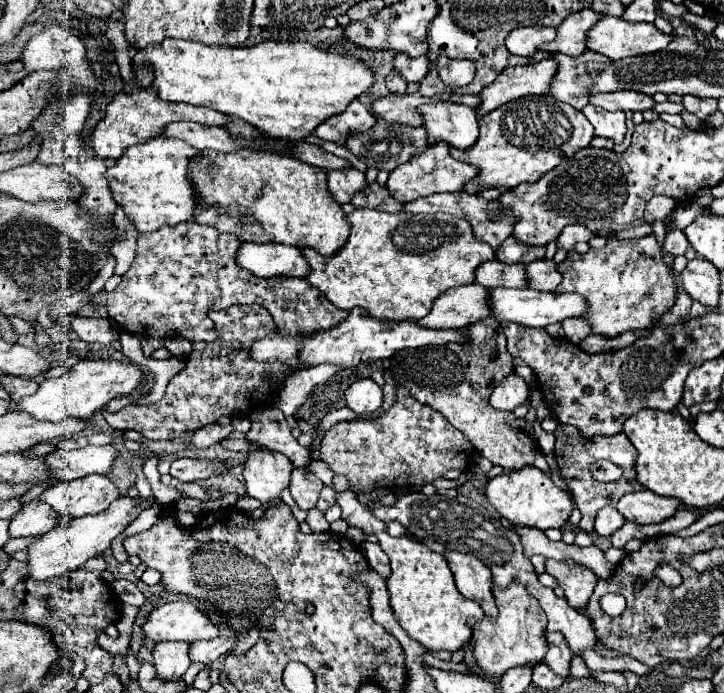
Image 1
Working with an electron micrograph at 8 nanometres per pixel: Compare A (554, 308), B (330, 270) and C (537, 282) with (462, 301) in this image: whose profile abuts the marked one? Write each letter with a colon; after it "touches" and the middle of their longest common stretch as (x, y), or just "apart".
A: touches (488, 304)
B: touches (443, 294)
C: apart

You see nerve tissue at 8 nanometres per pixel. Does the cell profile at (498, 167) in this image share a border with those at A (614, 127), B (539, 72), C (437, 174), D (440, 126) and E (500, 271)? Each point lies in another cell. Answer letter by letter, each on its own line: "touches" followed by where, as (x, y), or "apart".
A: touches (588, 121)
B: touches (513, 100)
C: touches (469, 163)
D: touches (475, 140)
E: apart

